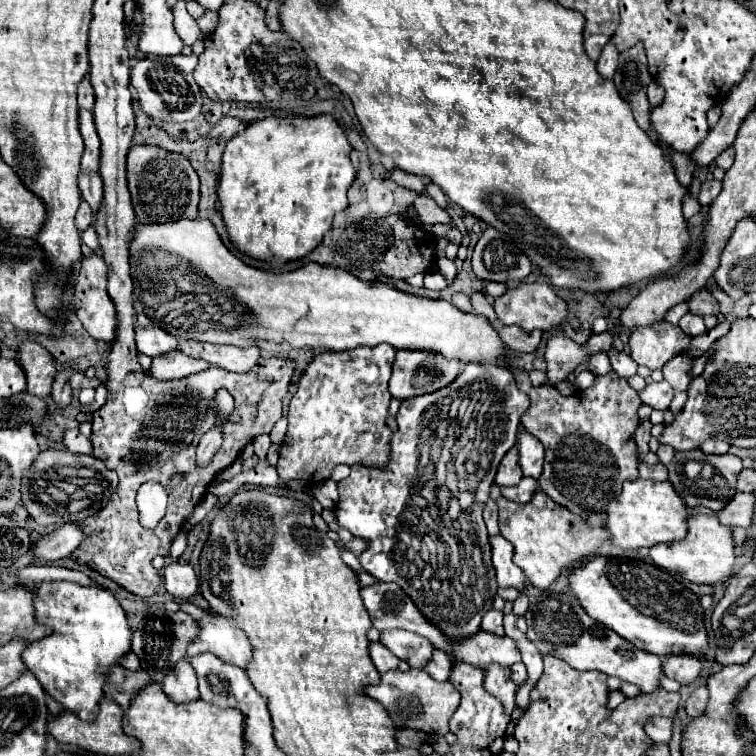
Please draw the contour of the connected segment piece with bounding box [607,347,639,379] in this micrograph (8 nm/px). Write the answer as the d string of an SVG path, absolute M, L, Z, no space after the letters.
M614 347L607 351L609 356L612 370L615 371L620 377L633 377L637 373L637 363L627 355L627 351L619 352Z

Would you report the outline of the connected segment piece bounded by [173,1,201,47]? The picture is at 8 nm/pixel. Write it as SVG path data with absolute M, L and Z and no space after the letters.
M179 1L177 5L173 5L173 15L175 15L175 21L173 21L175 23L175 31L179 33L183 43L191 47L201 37L201 29L199 29L197 21L187 13L185 1Z

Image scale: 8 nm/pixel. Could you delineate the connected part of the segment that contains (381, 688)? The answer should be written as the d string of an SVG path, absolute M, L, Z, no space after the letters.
M395 669L395 671L387 671L381 675L381 683L379 685L371 685L367 687L367 695L377 699L387 713L391 715L391 719L395 721L395 727L409 727L409 729L417 729L423 731L427 735L447 735L449 733L449 719L455 713L455 707L459 707L459 691L449 683L439 683L435 679L431 679L431 675L427 675L427 671L421 669L409 669L407 673Z

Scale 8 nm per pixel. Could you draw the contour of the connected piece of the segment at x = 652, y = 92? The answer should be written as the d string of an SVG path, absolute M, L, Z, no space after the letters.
M653 81L653 83L649 85L647 95L649 95L649 103L651 103L651 107L657 107L657 105L661 105L661 101L663 101L663 87L661 87L659 83Z

